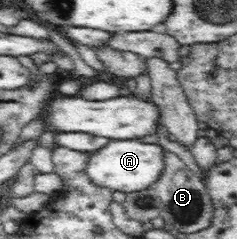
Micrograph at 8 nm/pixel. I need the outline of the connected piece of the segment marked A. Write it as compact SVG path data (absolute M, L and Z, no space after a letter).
M138 139L111 140L105 147L90 154L86 162L86 176L90 182L112 191L139 192L158 182L166 168L165 152L158 143L144 143Z

